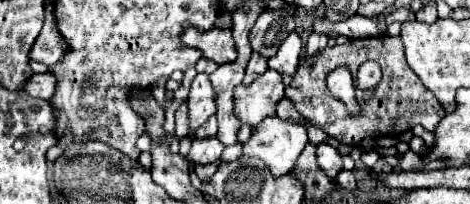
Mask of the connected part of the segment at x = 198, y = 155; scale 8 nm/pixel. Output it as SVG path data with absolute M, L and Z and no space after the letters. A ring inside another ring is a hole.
M217 136L201 138L201 140L195 138L195 140L193 140L193 146L191 146L189 154L187 154L187 158L189 158L191 162L195 162L195 164L201 164L201 166L213 164L213 162L219 160L223 148L225 148L225 146L219 144L219 138L217 138Z

